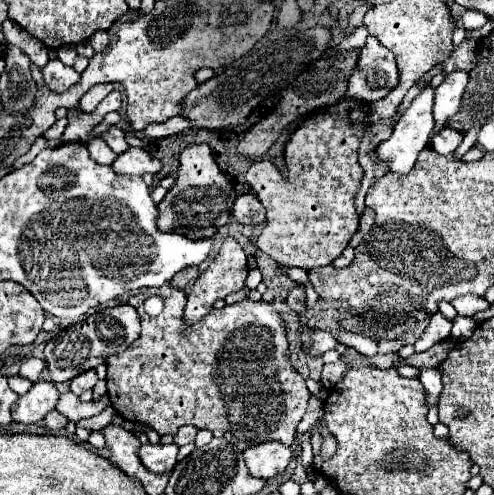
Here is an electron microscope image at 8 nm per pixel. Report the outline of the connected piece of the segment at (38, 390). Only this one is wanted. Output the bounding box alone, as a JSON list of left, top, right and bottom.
[12,381,60,423]

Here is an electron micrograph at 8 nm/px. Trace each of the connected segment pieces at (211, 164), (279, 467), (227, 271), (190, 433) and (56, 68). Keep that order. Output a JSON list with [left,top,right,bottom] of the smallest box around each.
[[156,145,236,239],[244,441,292,479],[184,237,248,327],[174,425,198,447],[42,59,80,93]]

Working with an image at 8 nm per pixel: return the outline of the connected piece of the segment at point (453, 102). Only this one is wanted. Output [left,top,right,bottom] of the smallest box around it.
[434,71,468,127]

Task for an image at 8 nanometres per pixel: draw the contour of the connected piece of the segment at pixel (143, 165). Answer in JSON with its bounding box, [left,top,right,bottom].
[112,147,162,175]

